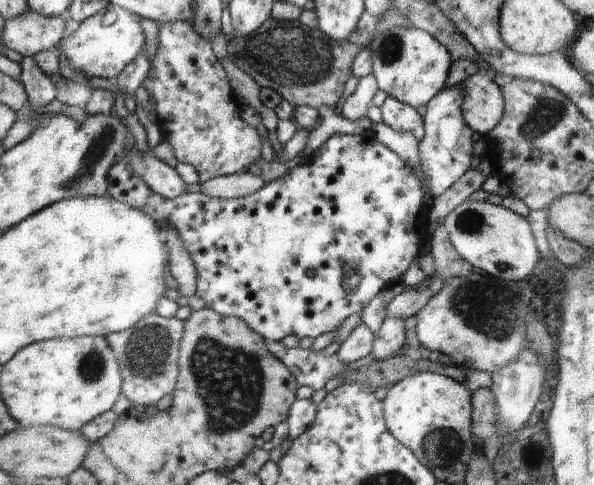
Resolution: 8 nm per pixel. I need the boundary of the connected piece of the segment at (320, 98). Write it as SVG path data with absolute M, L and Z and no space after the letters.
M268 17L257 31L232 38L228 56L250 74L261 88L276 90L292 106L308 105L317 111L322 106L335 108L343 96L343 88L350 78L351 64L364 48L350 41L339 43L325 35L319 27L310 28L299 20L280 22Z

